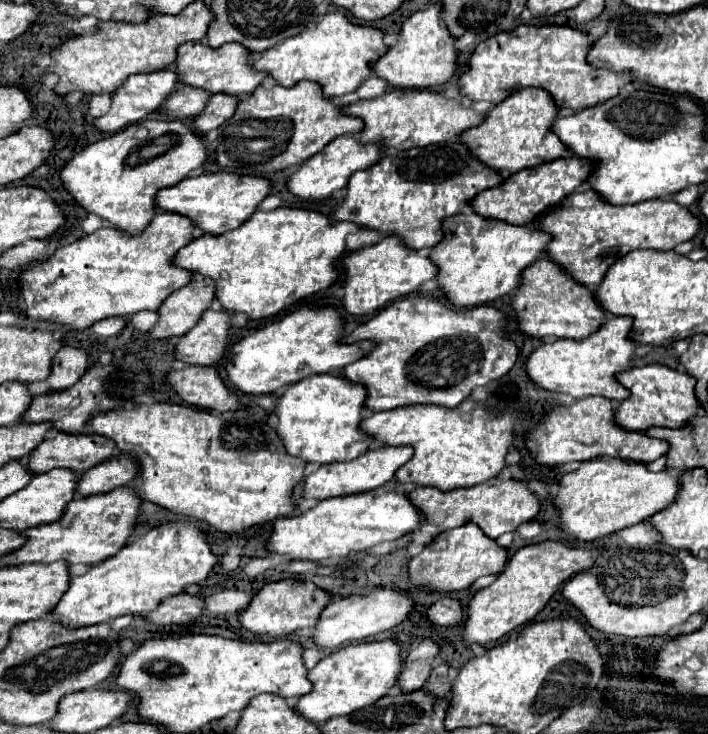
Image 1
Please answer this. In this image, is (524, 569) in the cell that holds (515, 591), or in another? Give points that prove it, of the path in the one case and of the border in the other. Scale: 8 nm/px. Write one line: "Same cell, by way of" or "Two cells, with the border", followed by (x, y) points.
Same cell, by way of (514, 580)

